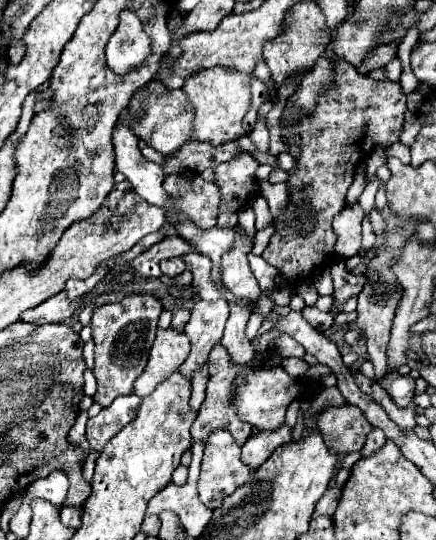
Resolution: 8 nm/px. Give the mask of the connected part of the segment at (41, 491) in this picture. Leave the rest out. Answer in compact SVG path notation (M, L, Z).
M58 470L58 472L52 472L50 478L36 480L32 486L28 486L22 502L32 504L32 500L42 498L52 504L60 504L66 498L66 492L68 492L68 478L62 476L62 472Z

